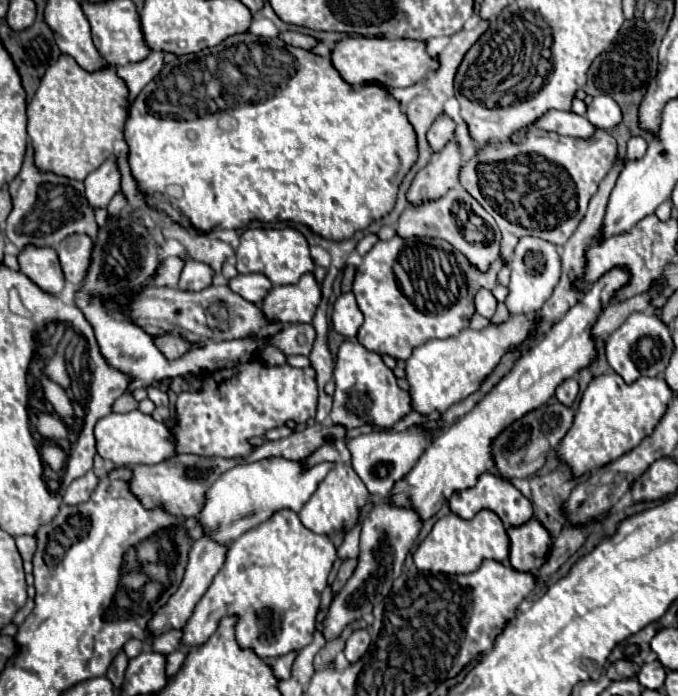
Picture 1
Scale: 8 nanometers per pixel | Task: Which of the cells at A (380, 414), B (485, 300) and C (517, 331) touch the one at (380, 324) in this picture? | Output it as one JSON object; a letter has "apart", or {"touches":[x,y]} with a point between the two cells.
{"A":{"touches":[367,348]},"B":{"touches":[475,294]},"C":{"touches":[436,338]}}

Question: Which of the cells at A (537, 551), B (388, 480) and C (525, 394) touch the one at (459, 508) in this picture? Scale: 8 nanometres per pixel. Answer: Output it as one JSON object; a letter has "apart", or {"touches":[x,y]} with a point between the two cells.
{"A":{"touches":[521,523]},"B":"apart","C":{"touches":[468,487]}}

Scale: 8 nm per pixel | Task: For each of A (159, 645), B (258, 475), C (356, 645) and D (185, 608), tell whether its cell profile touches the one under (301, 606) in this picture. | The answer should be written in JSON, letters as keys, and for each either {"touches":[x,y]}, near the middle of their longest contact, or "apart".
{"A":{"touches":[180,641]},"B":{"touches":[262,523]},"C":"apart","D":{"touches":[206,589]}}

